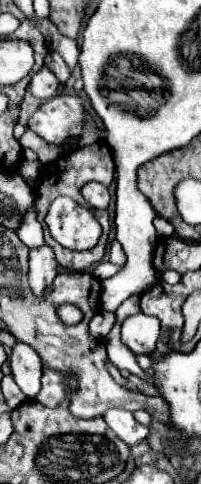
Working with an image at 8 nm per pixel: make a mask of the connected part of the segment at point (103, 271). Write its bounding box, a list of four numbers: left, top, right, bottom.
[91,261,121,279]

